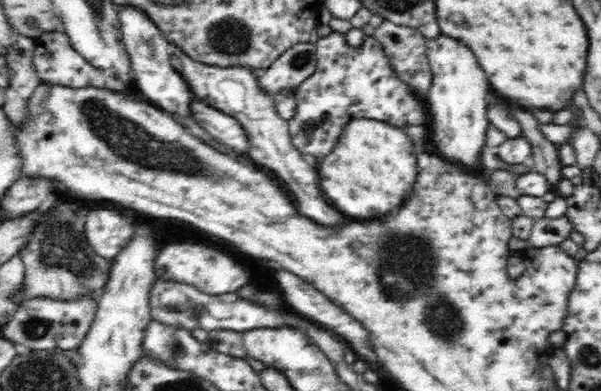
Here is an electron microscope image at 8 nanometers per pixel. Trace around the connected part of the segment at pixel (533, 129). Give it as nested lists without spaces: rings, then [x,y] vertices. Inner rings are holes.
[[[505,100],[503,103],[509,107],[507,111],[521,125],[521,135],[531,145],[532,170],[541,173],[557,192],[558,183],[564,178],[561,174],[564,165],[560,162],[559,147],[544,137],[539,121],[530,112]]]

